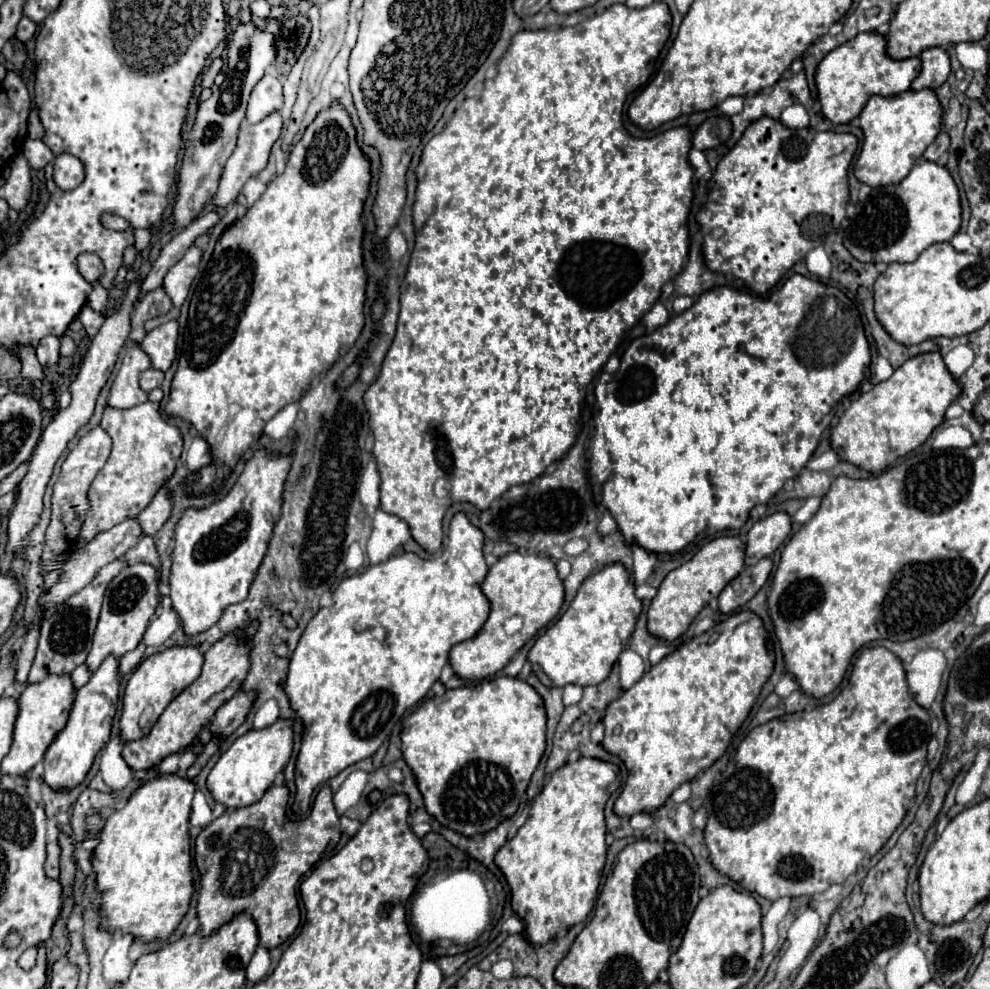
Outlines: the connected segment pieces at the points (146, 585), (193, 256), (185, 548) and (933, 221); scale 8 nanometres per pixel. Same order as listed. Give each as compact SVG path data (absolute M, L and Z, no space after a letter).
M137 562L123 568L121 574L113 578L107 586L97 632L93 636L93 648L87 656L89 670L95 672L109 654L121 658L125 652L133 650L141 642L149 626L149 620L155 614L157 604L159 604L159 570L147 562Z
M189 248L189 250L185 252L185 256L183 256L175 266L169 268L169 272L167 272L167 276L165 276L165 282L163 282L163 288L165 288L167 296L171 298L173 306L171 306L171 310L169 310L165 316L159 316L159 318L149 320L149 322L145 324L145 330L147 330L147 332L153 330L153 328L157 328L159 324L169 322L169 320L173 320L173 318L179 316L179 308L183 306L183 302L185 302L185 298L187 298L187 294L189 294L191 282L193 282L195 274L197 274L199 260L201 260L201 250L199 250L199 248Z
M261 448L247 460L245 470L223 498L205 508L187 508L183 512L175 528L169 598L185 634L193 636L211 628L229 604L247 598L281 516L283 488L291 462L293 454L271 456Z
M919 160L909 172L909 176L903 178L899 184L873 188L869 198L857 204L857 214L851 218L851 224L845 230L843 244L861 262L885 262L885 264L913 262L931 244L951 240L957 234L959 226L961 226L961 198L959 188L951 178L949 170L945 166L939 166L937 162Z

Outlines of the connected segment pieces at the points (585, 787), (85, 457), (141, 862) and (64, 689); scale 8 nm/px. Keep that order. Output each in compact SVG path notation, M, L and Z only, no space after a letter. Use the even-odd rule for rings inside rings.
M579 758L577 762L567 762L565 766L557 768L543 792L533 800L527 822L517 830L517 834L499 848L495 856L495 864L501 868L501 872L507 878L507 884L511 888L511 906L517 912L517 916L527 922L527 936L533 940L533 944L545 944L545 940L551 940L557 936L561 928L569 928L577 922L583 922L597 900L599 882L605 866L605 804L609 796L621 786L621 780L617 780L619 768L613 762L605 762L599 758Z
M97 426L93 428L87 436L83 436L77 444L75 450L71 450L71 454L67 456L67 460L63 462L59 480L53 486L53 502L51 502L51 524L47 528L47 542L45 542L45 550L43 550L43 566L47 564L49 558L53 558L55 554L59 554L63 548L69 548L85 520L85 512L89 508L89 500L87 500L87 490L93 482L93 478L97 476L97 472L105 466L107 458L109 458L109 450L111 450L111 438L109 434Z
M161 774L155 776L155 780L139 786L135 790L135 796L129 796L127 804L109 816L93 862L93 870L97 872L97 888L101 892L99 906L105 912L103 928L133 934L135 938L149 942L157 938L167 938L179 926L195 892L189 836L193 796L195 784L189 778L183 778L179 774Z
M51 674L37 684L29 684L19 698L19 716L15 722L13 744L9 754L1 762L1 772L5 774L27 774L37 762L43 760L49 744L65 728L75 700L75 688L69 674Z

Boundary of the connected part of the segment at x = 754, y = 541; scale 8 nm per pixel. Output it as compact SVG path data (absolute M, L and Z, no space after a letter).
M775 512L761 518L747 534L745 564L757 564L757 560L771 556L791 534L791 516L787 512Z

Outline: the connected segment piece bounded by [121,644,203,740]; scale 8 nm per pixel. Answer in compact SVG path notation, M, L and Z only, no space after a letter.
M175 646L145 658L133 672L127 682L123 696L123 714L121 714L121 738L137 740L149 732L149 728L157 722L159 714L167 708L167 704L191 682L197 680L203 666L203 654L199 646Z

